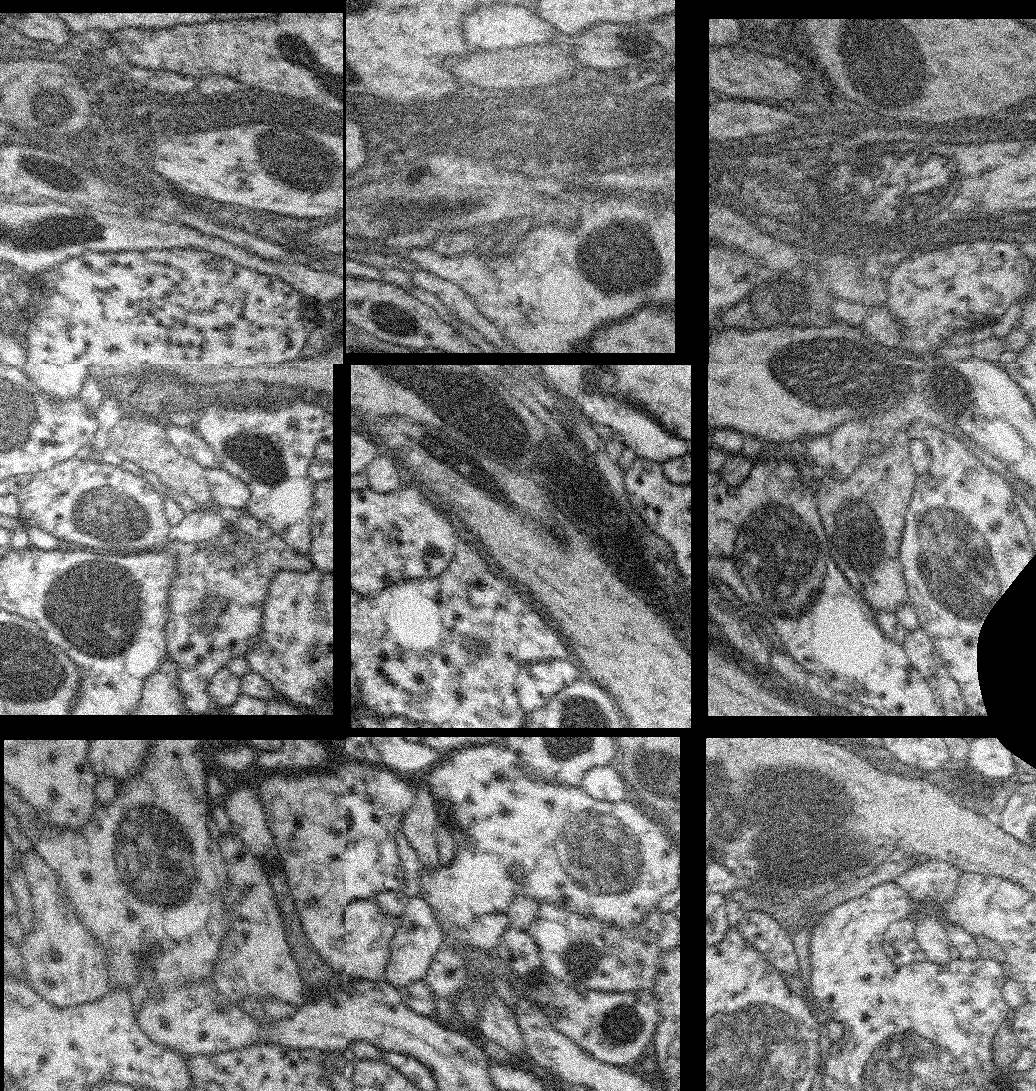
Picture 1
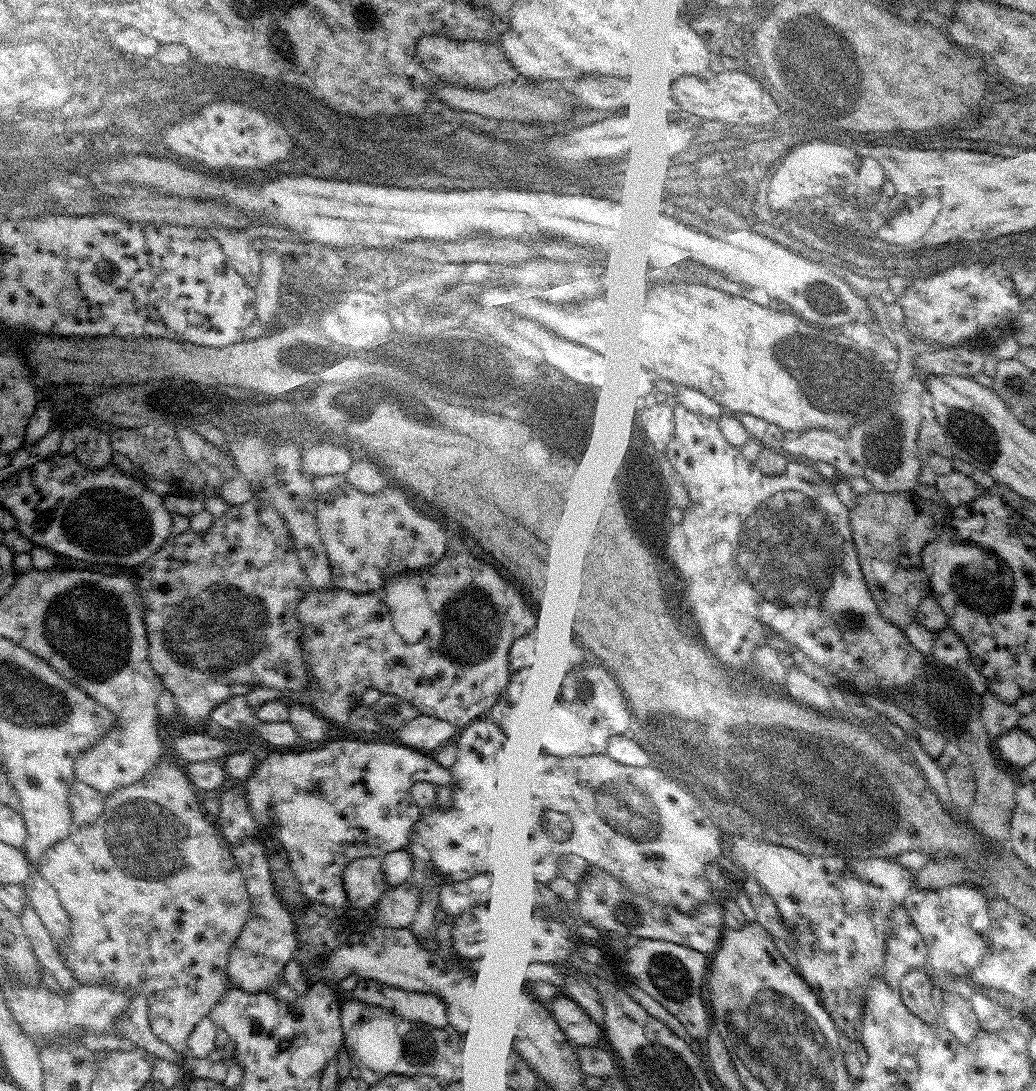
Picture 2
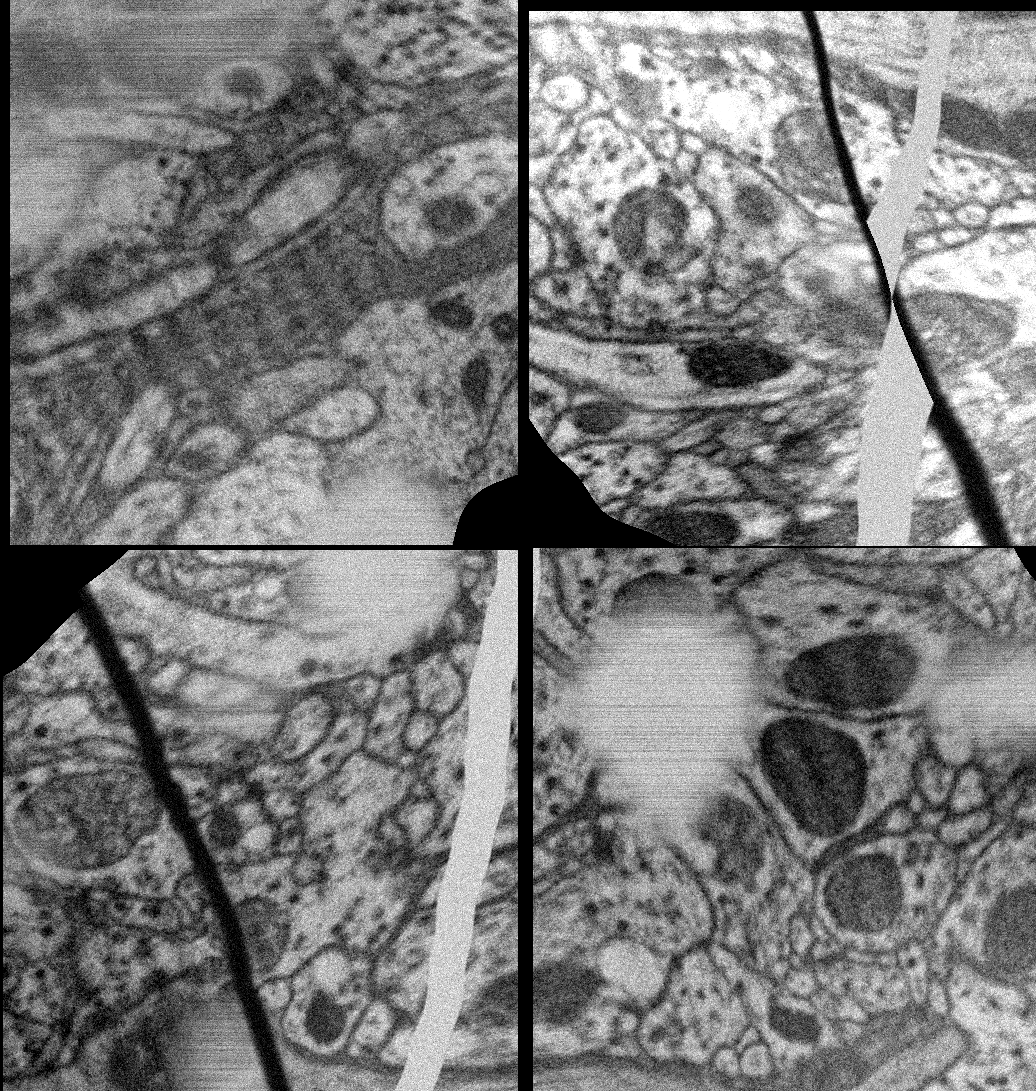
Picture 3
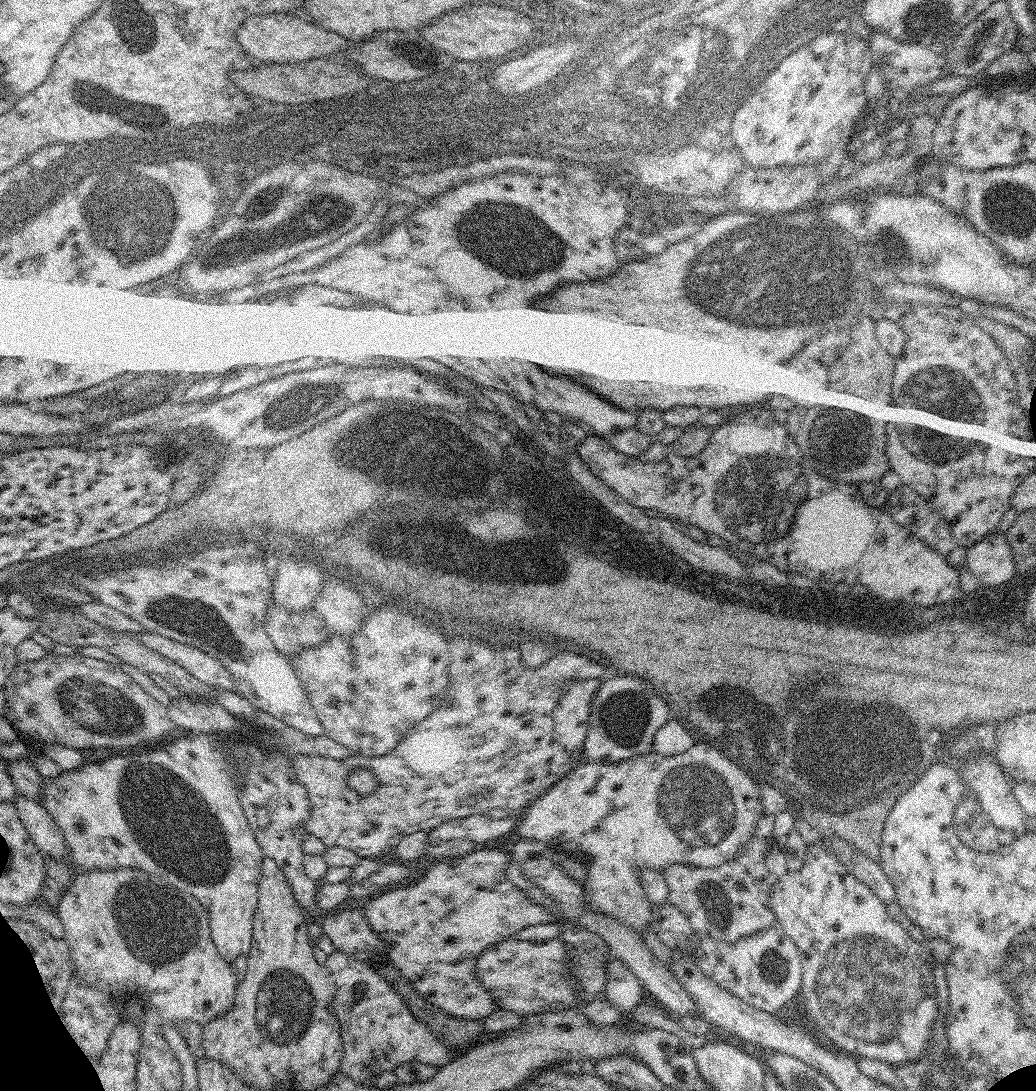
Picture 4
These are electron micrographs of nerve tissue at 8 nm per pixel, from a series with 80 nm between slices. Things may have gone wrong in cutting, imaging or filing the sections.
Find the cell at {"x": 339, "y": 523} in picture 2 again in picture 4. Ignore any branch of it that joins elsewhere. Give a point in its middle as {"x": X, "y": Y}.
{"x": 364, "y": 697}

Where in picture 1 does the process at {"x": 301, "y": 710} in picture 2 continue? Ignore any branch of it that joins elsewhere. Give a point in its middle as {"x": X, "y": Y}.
{"x": 302, "y": 750}

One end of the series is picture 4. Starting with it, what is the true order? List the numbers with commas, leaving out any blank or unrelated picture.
4, 1, 3, 2

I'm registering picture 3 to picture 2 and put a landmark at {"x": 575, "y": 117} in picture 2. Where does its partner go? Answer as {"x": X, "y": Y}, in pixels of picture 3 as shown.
{"x": 195, "y": 409}

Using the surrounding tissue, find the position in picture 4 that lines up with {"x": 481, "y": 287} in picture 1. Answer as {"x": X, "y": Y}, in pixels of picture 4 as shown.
{"x": 379, "y": 285}

